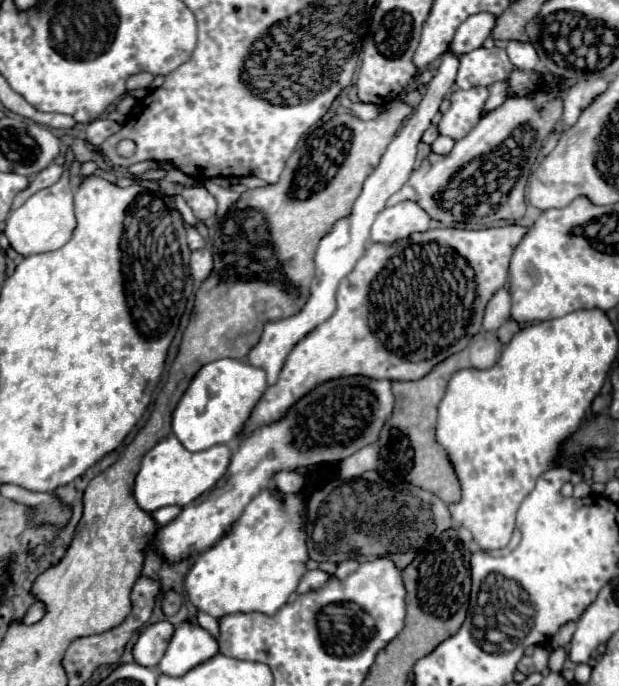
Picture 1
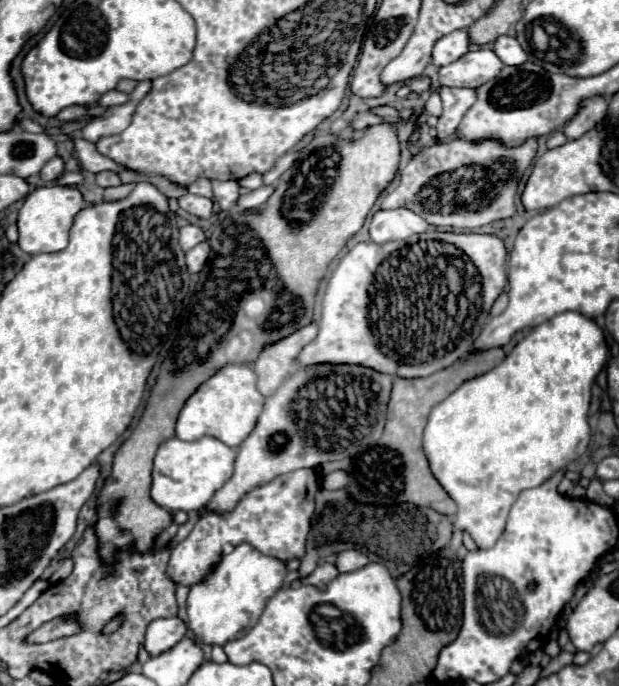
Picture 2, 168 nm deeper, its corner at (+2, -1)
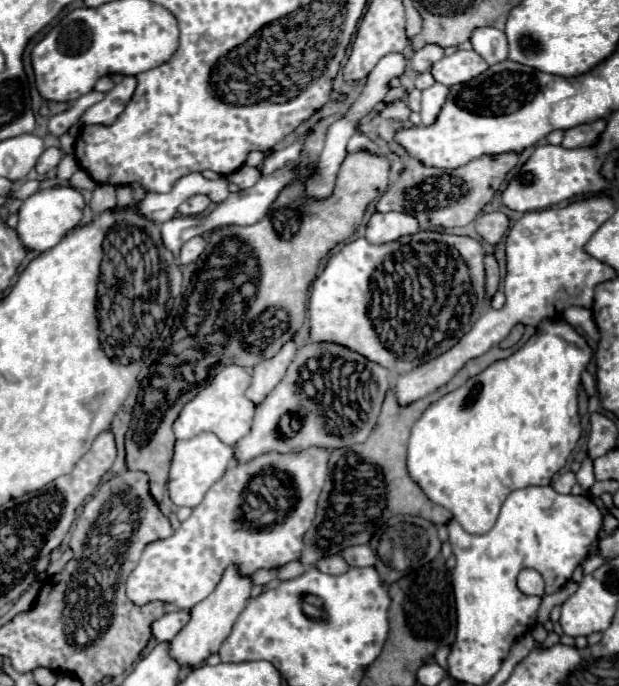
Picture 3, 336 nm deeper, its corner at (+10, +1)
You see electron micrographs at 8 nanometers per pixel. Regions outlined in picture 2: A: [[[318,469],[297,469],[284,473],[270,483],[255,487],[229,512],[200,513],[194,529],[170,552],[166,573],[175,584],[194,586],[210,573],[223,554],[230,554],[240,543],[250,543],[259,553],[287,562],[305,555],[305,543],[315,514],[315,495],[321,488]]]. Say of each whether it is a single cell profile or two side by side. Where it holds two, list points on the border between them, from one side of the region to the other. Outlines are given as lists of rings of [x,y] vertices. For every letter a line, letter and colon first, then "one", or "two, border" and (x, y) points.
A: one

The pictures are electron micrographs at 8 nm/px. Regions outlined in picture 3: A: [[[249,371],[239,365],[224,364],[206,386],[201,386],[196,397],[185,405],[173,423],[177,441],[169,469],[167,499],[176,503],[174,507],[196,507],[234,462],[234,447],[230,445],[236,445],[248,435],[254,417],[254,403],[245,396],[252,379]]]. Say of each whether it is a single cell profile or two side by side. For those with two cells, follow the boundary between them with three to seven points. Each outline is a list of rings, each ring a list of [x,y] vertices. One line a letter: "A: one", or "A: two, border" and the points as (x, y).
A: two, border (177, 440), (190, 438), (199, 432), (208, 431), (213, 432), (229, 445)

